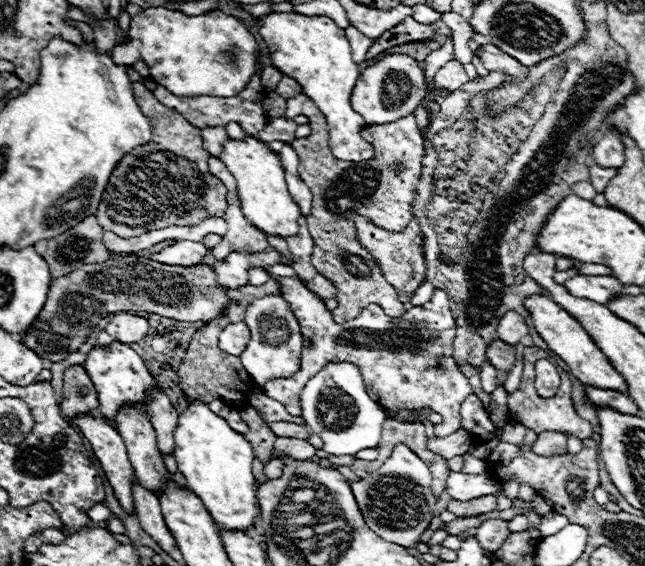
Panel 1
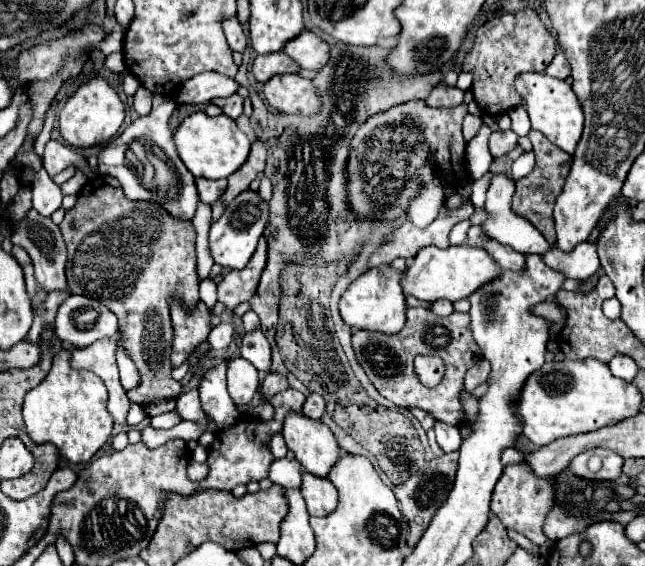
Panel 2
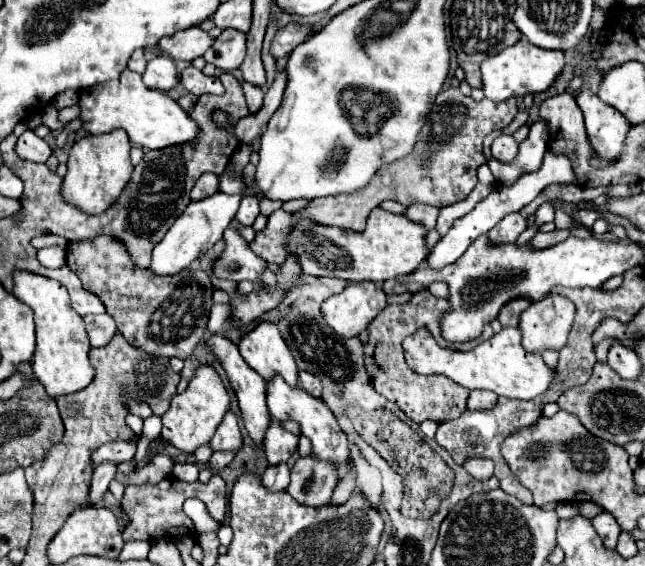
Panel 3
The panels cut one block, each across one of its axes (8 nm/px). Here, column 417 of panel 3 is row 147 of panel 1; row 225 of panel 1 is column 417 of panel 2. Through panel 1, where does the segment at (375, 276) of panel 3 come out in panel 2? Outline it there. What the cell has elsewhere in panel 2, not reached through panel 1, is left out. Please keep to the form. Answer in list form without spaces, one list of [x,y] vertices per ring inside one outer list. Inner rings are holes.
[[[426,246],[422,248],[406,266],[402,272],[402,288],[406,296],[416,296],[424,302],[434,302],[440,298],[446,298],[450,302],[468,298],[470,292],[478,288],[478,284],[484,284],[500,274],[498,264],[488,256],[486,250],[474,248],[474,246],[450,246],[450,248],[436,248]]]

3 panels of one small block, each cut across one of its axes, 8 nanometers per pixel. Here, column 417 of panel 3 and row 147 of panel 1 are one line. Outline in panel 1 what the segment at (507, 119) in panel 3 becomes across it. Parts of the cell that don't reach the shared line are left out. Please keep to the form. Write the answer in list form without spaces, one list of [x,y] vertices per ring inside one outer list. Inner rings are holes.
[[[132,82],[132,88],[134,88],[136,102],[140,104],[140,110],[148,116],[152,124],[152,142],[124,156],[116,172],[110,176],[108,188],[104,190],[100,208],[96,212],[100,226],[104,230],[112,230],[114,234],[128,238],[128,236],[140,236],[144,232],[158,230],[158,228],[168,228],[168,226],[196,226],[210,216],[222,218],[228,208],[228,188],[208,170],[210,154],[202,148],[200,130],[192,126],[188,120],[184,120],[178,112],[162,106],[162,102],[156,100],[156,96],[144,84]]]

